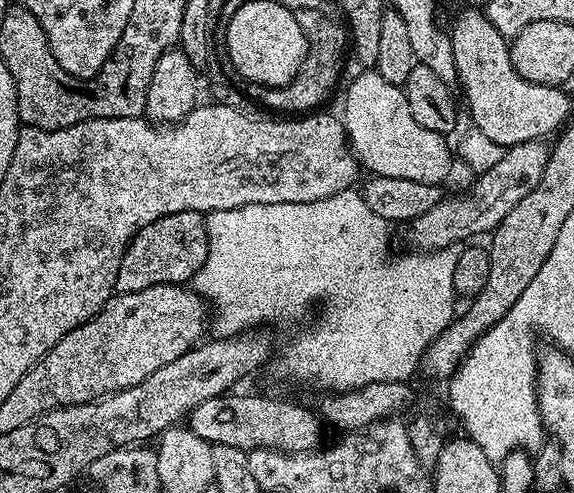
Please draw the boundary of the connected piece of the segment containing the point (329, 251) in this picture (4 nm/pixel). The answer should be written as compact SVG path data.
M357 190L341 191L332 197L324 197L320 201L308 201L307 203L281 203L280 205L244 205L240 209L228 209L227 211L212 211L206 215L206 228L208 229L208 257L204 265L194 274L192 290L195 291L212 308L212 323L214 319L213 334L218 337L240 335L251 329L265 328L265 323L278 323L281 319L298 319L306 315L319 303L322 308L314 319L311 327L306 327L294 343L286 347L282 355L282 371L290 379L298 383L315 383L318 387L326 387L327 392L341 393L343 391L355 391L364 385L392 381L401 383L409 380L410 374L420 367L423 353L428 349L432 340L452 322L454 311L454 259L442 253L409 253L410 255L398 255L395 259L386 256L386 250L390 247L391 224L386 220L376 217L372 209L368 209L365 199Z

